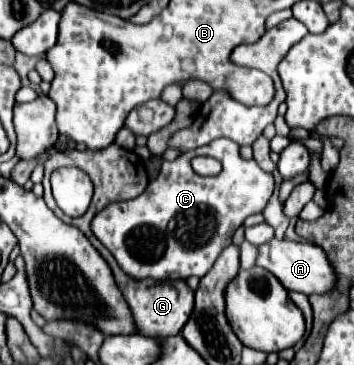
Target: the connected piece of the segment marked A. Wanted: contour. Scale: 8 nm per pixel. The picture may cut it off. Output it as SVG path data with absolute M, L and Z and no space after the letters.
M270 240L260 246L260 254L256 260L258 266L270 270L286 290L302 292L306 296L310 294L322 294L322 292L332 292L334 284L338 280L326 252L316 246L316 244L306 244L306 242L284 242L284 240Z

